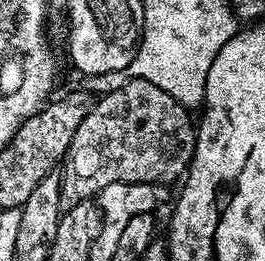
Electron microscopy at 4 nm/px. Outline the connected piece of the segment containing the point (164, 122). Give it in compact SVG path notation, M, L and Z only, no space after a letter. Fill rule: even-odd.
M127 80L125 86L117 86L111 92L102 93L96 99L93 110L85 117L85 122L77 126L77 134L73 134L73 142L67 155L63 158L61 175L61 206L64 210L77 206L77 202L98 197L105 186L113 186L113 182L129 182L130 184L170 185L170 180L178 181L191 166L195 157L195 137L197 124L192 113L173 94L165 94L161 86L153 86L153 82L144 80Z

